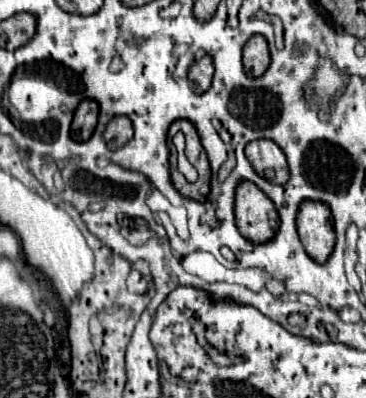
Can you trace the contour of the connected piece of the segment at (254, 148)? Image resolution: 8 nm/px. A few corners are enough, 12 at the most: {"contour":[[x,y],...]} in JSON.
{"contour":[[271,139],[245,147],[259,177],[285,183],[289,167],[285,153]]}

